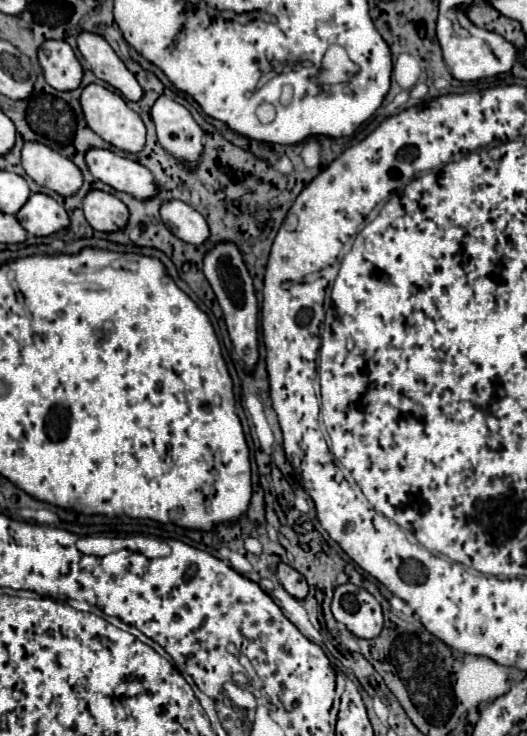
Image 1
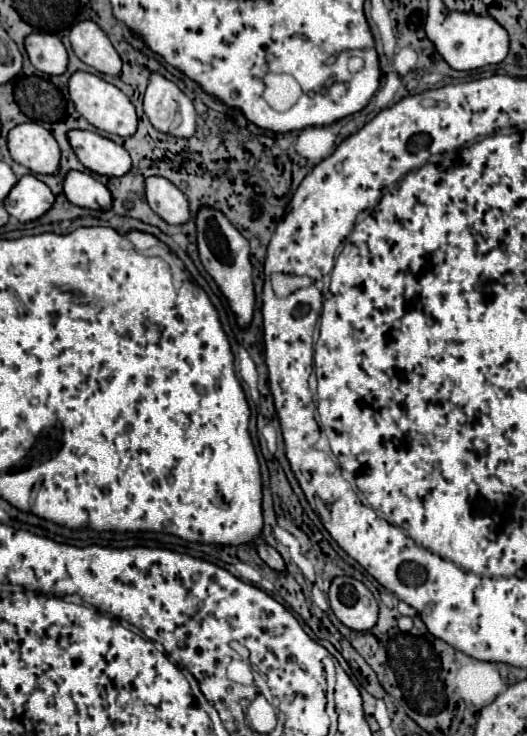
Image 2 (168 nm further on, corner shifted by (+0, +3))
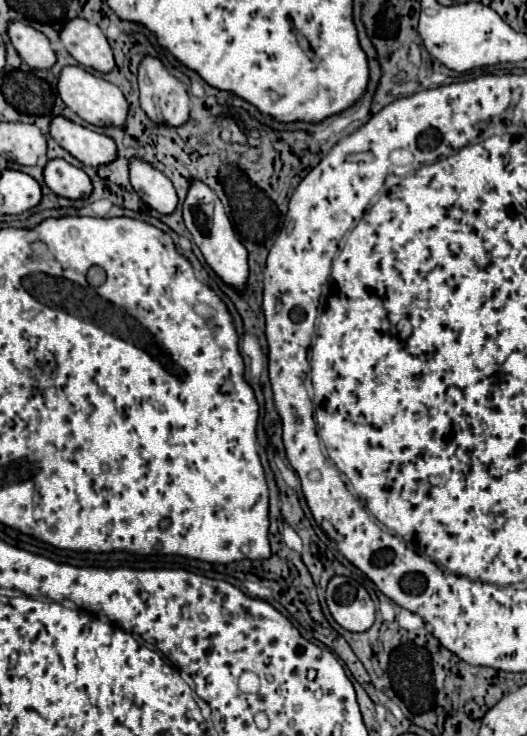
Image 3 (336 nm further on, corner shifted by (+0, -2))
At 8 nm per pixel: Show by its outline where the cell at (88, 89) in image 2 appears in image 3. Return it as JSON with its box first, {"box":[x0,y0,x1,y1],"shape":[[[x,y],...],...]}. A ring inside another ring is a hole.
{"box":[58,66,128,128],"shape":[[[66,66],[58,80],[58,94],[64,100],[64,104],[76,112],[80,118],[84,118],[88,124],[94,124],[98,128],[104,126],[124,126],[128,118],[128,102],[122,94],[122,90],[104,78],[96,78],[90,72],[86,72],[80,66]]]}

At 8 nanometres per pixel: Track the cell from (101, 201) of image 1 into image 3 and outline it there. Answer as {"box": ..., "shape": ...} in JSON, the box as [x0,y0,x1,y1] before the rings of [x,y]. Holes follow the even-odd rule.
{"box":[44,160,92,200],"shape":[[[48,160],[44,166],[44,182],[46,186],[64,198],[70,200],[82,200],[92,194],[92,182],[86,178],[86,172],[68,164],[66,160]]]}

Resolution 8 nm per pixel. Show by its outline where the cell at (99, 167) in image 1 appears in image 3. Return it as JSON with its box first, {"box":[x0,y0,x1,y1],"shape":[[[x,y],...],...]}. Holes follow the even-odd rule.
{"box":[50,116,118,168],"shape":[[[62,116],[52,120],[50,134],[64,150],[68,150],[76,160],[80,160],[86,166],[98,168],[102,164],[114,162],[118,156],[112,138],[78,126]]]}

